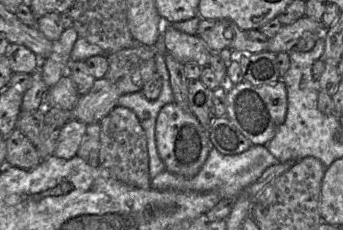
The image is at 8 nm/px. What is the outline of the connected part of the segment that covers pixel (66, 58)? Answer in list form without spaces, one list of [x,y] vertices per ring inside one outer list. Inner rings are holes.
[[[73,27],[65,29],[59,39],[53,42],[50,55],[40,59],[40,72],[48,88],[54,86],[62,76],[68,75],[71,51],[77,39],[78,34]]]

